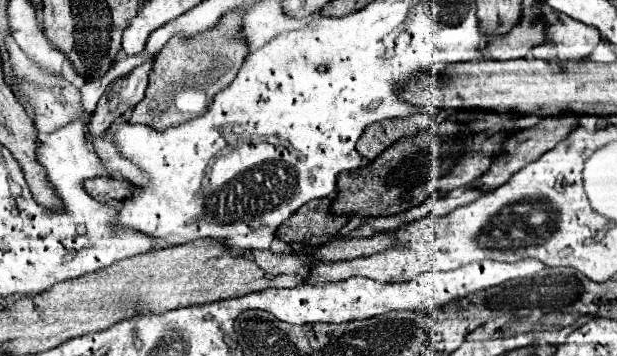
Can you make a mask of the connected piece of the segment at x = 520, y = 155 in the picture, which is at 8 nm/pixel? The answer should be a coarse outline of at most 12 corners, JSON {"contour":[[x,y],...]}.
{"contour":[[583,115],[543,117],[509,137],[473,185],[485,193],[569,137]]}

